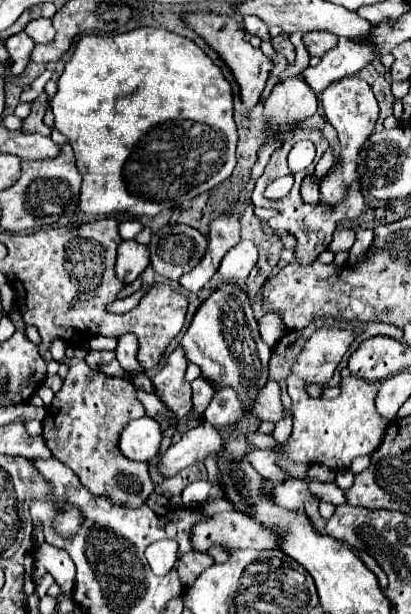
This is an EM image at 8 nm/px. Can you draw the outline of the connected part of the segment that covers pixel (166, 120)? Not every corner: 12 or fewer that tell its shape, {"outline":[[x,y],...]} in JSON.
{"outline":[[84,35],[50,99],[78,209],[158,215],[236,167],[190,39]]}

